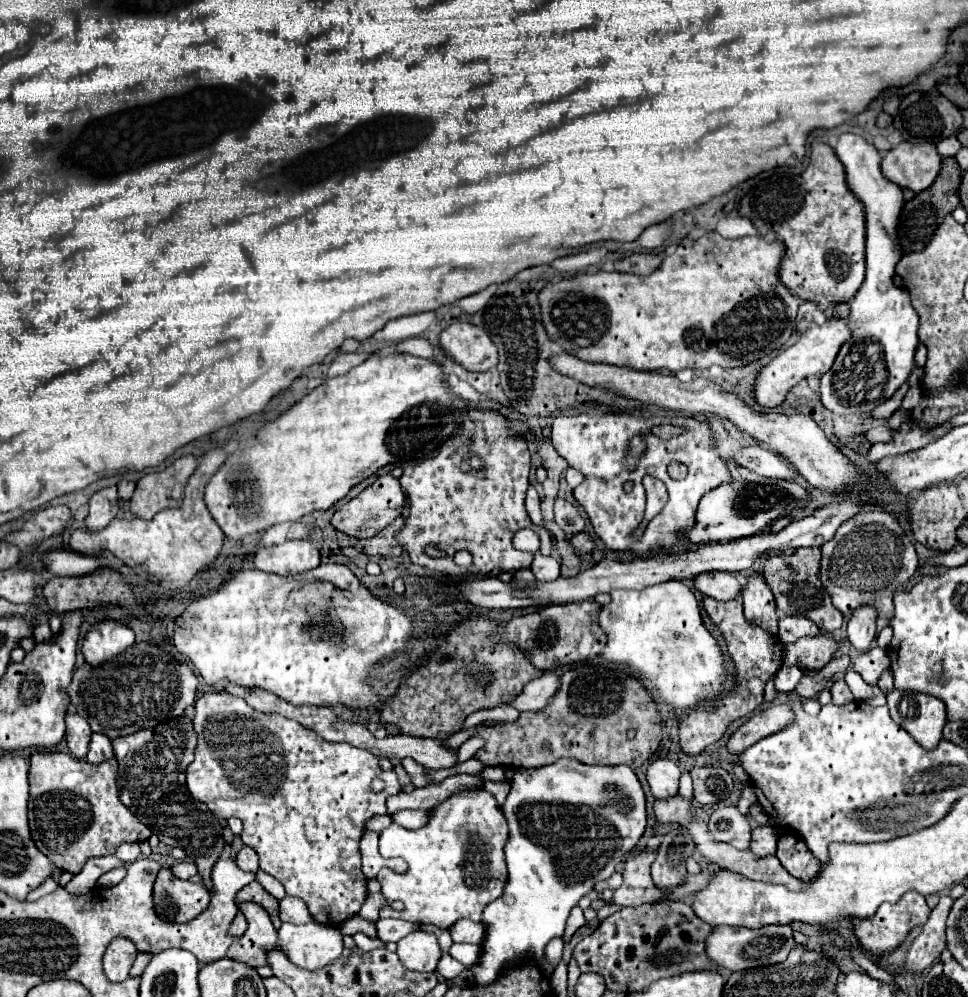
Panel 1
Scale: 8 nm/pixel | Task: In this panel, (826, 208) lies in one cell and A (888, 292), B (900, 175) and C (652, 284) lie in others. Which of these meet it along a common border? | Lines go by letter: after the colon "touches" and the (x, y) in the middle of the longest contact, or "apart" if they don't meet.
A: touches (863, 215)
B: apart
C: touches (779, 264)

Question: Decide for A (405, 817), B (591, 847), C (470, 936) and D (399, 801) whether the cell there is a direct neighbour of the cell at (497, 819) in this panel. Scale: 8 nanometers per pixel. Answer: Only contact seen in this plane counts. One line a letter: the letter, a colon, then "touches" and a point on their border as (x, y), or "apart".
A: touches (412, 829)
B: touches (505, 861)
C: touches (465, 918)
D: touches (454, 793)

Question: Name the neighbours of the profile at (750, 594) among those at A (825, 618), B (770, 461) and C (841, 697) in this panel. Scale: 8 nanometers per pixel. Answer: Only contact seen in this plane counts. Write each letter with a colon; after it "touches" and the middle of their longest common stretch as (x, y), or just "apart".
A: touches (772, 593)
B: apart
C: apart

